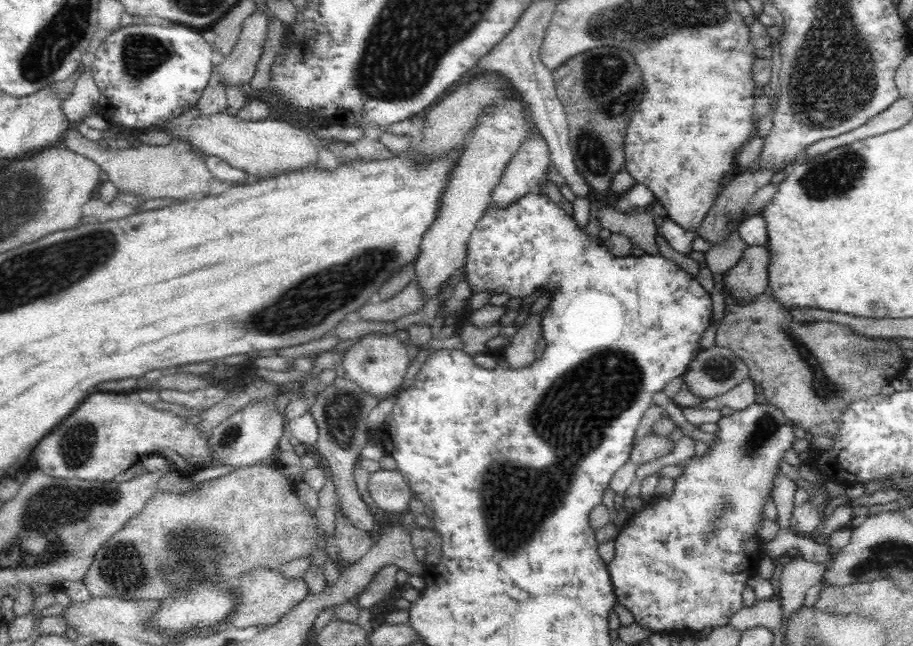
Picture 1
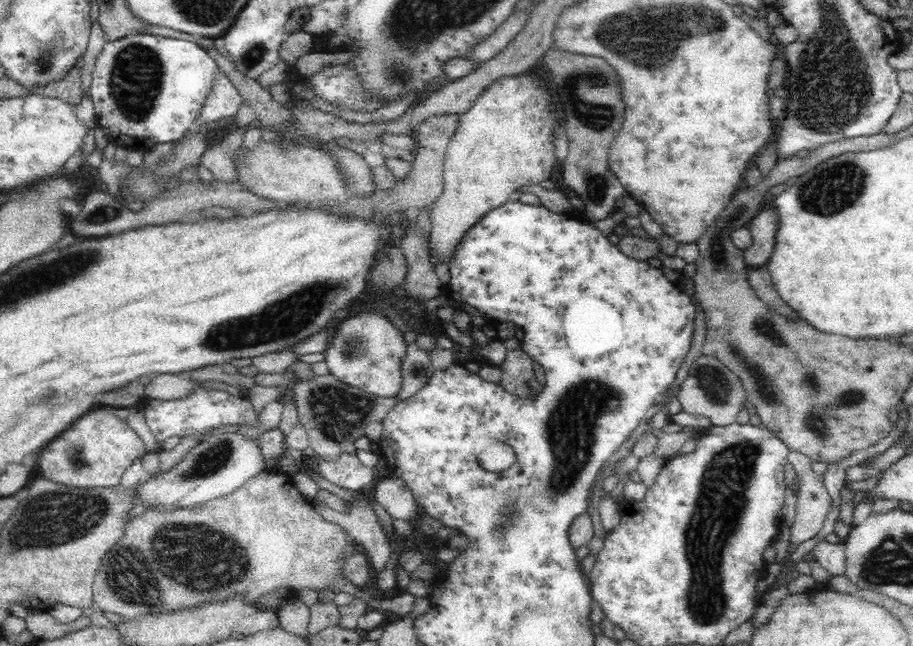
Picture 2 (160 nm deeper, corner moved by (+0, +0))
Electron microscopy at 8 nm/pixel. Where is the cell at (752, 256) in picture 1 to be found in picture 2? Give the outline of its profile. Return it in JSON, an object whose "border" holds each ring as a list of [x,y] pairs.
{"border":[[[764,207],[747,225],[752,237],[751,245],[744,251],[744,262],[750,268],[766,264],[775,247],[777,212]]]}

